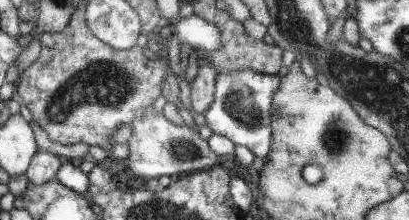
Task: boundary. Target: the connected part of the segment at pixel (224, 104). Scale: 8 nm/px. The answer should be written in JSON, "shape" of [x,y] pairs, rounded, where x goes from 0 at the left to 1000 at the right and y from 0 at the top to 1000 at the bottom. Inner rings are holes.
{"shape":[[[614,309],[548,323],[528,359],[528,459],[499,514],[506,573],[523,605],[560,627],[575,659],[592,659],[623,709],[650,732],[663,686],[665,441],[687,382],[687,336],[648,341]]]}

